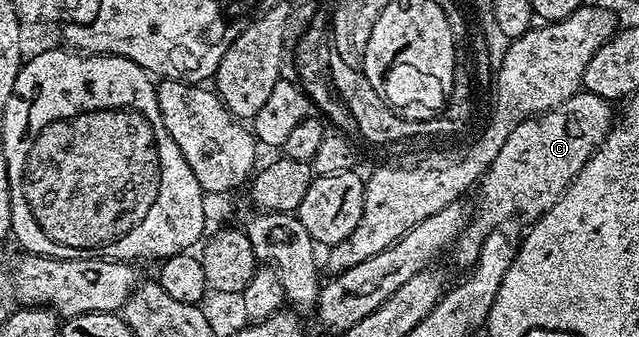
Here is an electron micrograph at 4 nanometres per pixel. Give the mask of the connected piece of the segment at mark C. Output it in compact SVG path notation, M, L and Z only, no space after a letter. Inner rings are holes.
M581 92L570 96L562 104L558 104L552 110L544 114L537 114L530 118L523 118L506 136L506 144L502 144L502 152L494 156L494 164L484 173L484 177L478 183L480 195L476 198L476 214L471 215L470 221L461 232L455 243L456 258L465 268L471 268L476 264L476 258L480 254L480 246L486 240L492 230L501 229L511 218L528 218L527 220L539 220L568 190L570 183L582 172L584 165L592 159L592 154L604 142L604 138L612 130L614 113L613 103L602 96L594 96L587 92Z

